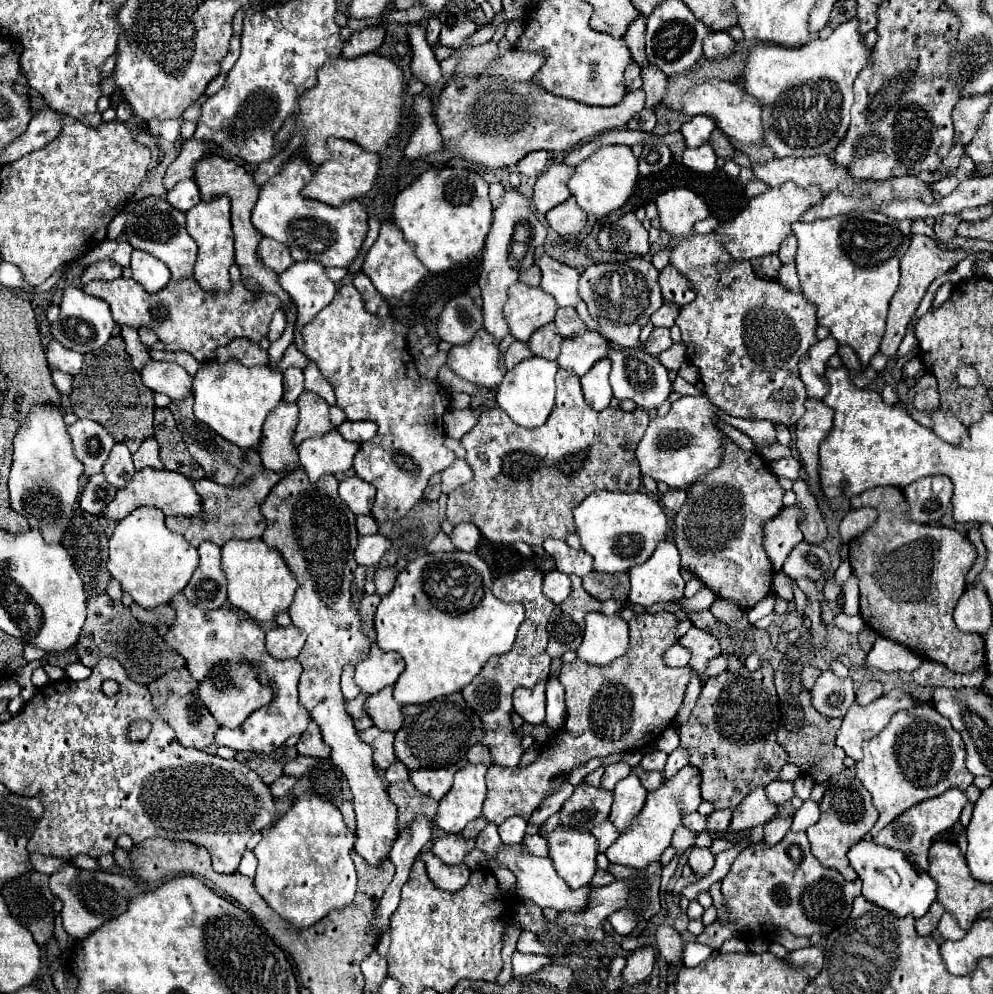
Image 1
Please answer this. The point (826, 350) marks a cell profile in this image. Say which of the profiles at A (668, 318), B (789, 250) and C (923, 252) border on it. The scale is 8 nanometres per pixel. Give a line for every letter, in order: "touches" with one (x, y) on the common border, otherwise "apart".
A: apart
B: apart
C: apart

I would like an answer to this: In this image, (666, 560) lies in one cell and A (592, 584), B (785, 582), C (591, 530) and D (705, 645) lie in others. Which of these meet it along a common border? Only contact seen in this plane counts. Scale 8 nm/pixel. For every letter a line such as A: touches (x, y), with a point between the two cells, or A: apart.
A: touches (629, 587)
B: apart
C: touches (648, 558)
D: apart

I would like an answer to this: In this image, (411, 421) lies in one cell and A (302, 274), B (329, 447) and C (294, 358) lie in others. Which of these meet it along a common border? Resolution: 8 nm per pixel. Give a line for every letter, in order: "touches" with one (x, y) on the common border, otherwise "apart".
A: touches (325, 307)
B: touches (354, 456)
C: touches (305, 355)

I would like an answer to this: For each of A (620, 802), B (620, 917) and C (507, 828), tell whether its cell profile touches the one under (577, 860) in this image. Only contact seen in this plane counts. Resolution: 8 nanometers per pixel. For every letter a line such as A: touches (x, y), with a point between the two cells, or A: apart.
A: apart
B: apart
C: apart

